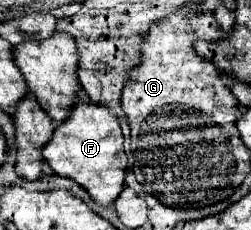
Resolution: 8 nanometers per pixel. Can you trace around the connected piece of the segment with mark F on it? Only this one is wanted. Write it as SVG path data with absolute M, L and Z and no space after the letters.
M80 90L78 94L78 102L70 112L70 118L66 122L62 122L56 130L52 140L42 148L42 154L46 158L46 162L50 164L50 168L54 170L54 174L70 178L74 182L78 182L82 188L86 188L86 192L90 192L90 198L100 204L100 206L110 206L116 202L116 198L120 196L122 188L124 188L124 176L126 176L126 154L124 154L124 136L120 132L118 120L116 116L110 114L110 110L102 104L92 104L86 102L84 98L84 90Z

